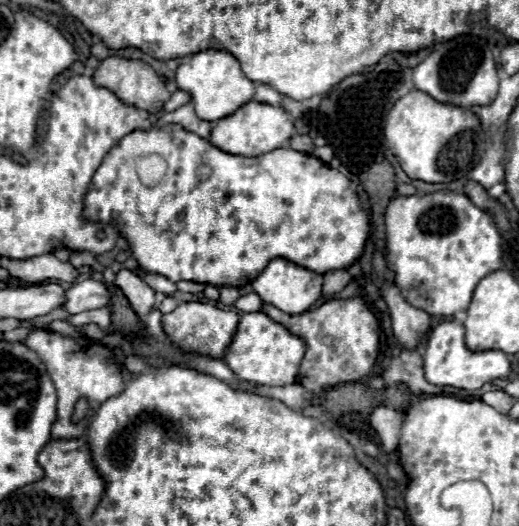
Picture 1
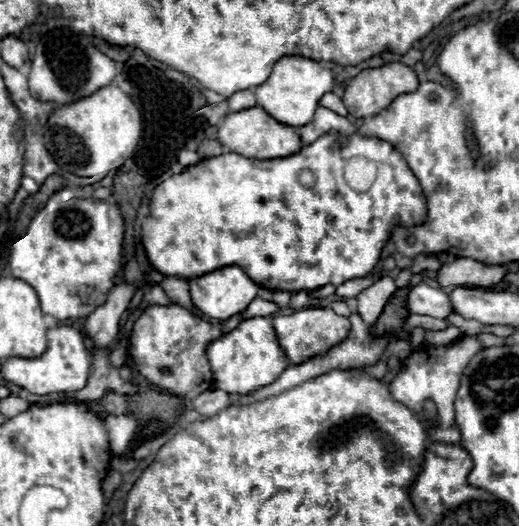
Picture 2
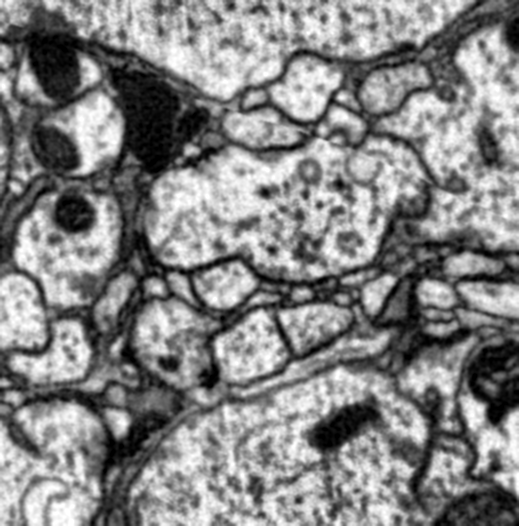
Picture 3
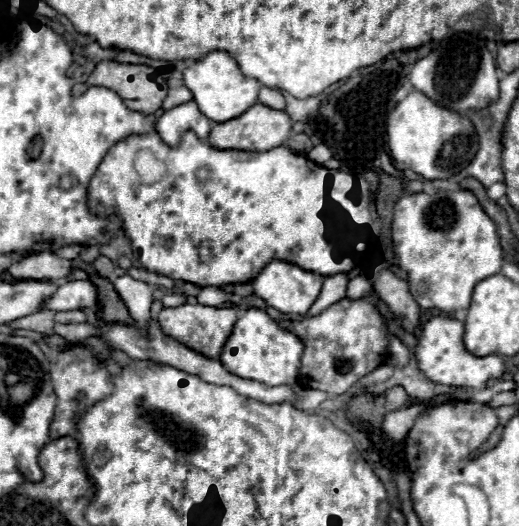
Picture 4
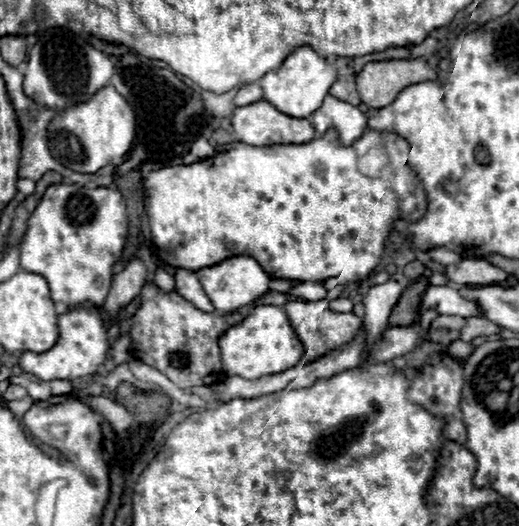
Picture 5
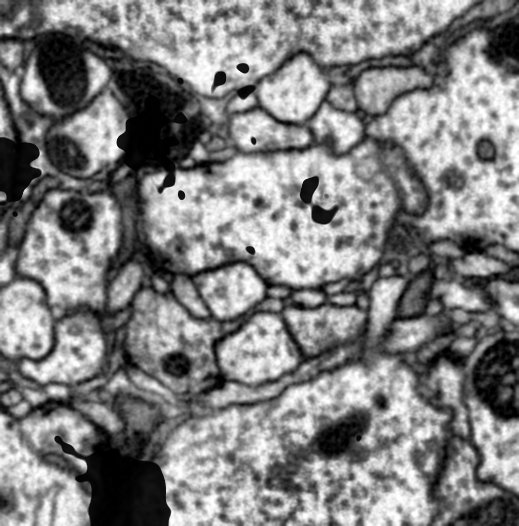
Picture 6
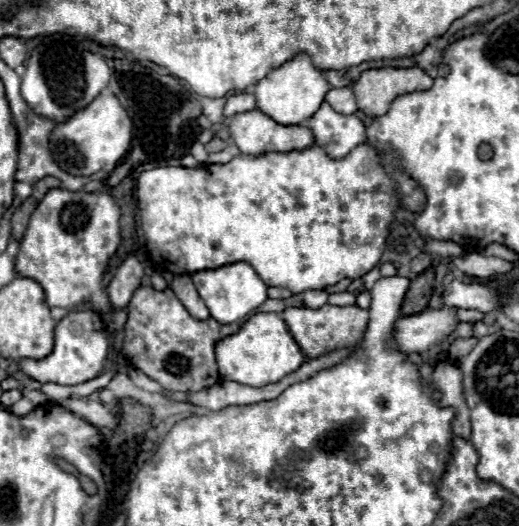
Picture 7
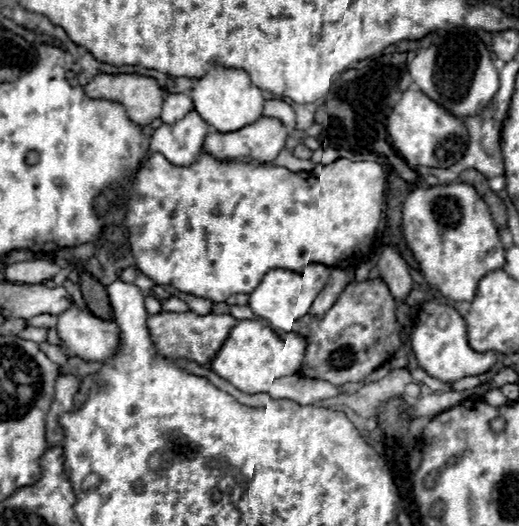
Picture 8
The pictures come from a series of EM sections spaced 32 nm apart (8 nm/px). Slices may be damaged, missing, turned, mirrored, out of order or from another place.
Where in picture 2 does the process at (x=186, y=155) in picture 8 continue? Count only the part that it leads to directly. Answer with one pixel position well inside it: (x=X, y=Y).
(x=324, y=121)

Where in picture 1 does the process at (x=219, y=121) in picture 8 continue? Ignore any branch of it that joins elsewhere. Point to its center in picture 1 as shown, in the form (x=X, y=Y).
(x=213, y=78)

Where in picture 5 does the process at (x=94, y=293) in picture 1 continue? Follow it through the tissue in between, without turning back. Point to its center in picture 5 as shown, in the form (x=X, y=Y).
(x=448, y=302)

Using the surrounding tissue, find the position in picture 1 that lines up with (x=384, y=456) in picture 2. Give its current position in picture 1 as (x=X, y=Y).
(x=126, y=451)

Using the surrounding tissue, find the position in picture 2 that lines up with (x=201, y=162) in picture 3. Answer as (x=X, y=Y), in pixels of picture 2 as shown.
(x=199, y=169)

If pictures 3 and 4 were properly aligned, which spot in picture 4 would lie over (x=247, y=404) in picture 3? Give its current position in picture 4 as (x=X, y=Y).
(x=265, y=406)

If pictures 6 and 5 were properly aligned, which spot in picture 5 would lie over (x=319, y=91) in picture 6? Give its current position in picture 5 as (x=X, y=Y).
(x=322, y=85)

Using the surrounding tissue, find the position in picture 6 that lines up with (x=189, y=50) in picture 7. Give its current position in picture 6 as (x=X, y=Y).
(x=189, y=50)

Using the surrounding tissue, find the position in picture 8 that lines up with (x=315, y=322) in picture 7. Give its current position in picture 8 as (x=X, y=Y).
(x=201, y=328)

